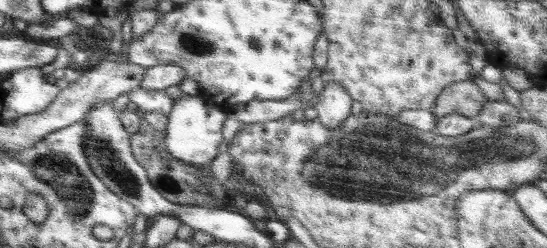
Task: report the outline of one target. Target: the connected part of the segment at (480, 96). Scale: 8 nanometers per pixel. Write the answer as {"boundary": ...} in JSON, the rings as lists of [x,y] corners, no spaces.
{"boundary":[[[473,80],[460,81],[443,88],[430,111],[437,121],[451,114],[474,118],[486,102],[488,97],[484,97],[484,93]]]}

